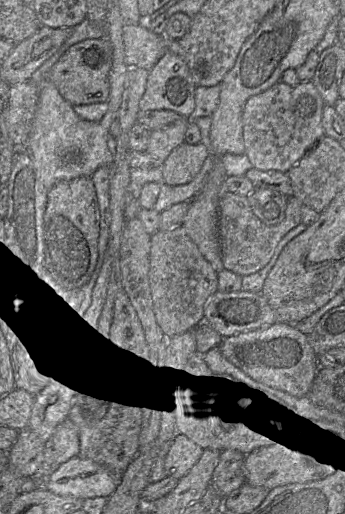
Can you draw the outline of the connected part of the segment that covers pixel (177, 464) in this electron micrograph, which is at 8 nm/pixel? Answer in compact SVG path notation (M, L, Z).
M179 435L173 442L165 458L165 477L181 478L197 463L203 448L193 439Z

